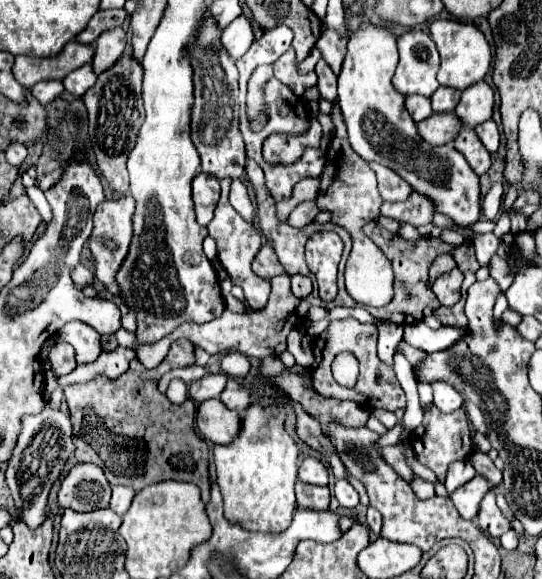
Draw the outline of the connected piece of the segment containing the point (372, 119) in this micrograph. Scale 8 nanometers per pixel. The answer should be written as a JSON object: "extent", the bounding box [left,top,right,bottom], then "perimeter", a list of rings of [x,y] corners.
{"extent":[337,23,481,227],"perimeter":[[[361,23],[351,31],[347,53],[337,77],[339,105],[347,125],[353,151],[365,161],[377,161],[399,173],[415,191],[431,197],[439,213],[449,215],[459,227],[469,227],[481,217],[479,177],[455,147],[427,145],[403,105],[403,95],[395,93],[391,77],[397,67],[397,35],[389,23]]]}

